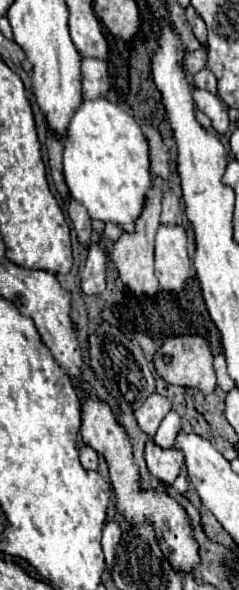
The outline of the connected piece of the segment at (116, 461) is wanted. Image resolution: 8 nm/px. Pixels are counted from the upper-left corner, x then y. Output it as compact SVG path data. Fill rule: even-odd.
M86 389L86 397L82 401L82 429L80 429L80 433L82 433L82 441L88 447L92 447L94 451L102 453L104 459L108 461L110 481L112 481L114 493L118 497L118 509L122 511L122 515L134 525L144 523L144 521L152 521L158 531L158 537L166 539L166 543L168 543L168 549L170 549L168 559L170 559L172 567L176 571L192 571L194 563L198 563L200 555L198 555L198 543L194 543L194 537L192 537L190 519L188 519L186 511L176 503L176 499L172 499L166 493L140 489L140 485L138 485L140 475L138 475L138 467L132 459L132 445L130 445L126 431L114 421L112 409L108 405L102 405L100 401L92 399L88 389Z

